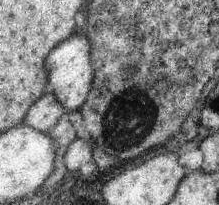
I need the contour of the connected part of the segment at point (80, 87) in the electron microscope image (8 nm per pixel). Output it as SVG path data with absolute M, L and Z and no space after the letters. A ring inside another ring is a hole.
M75 34L69 37L69 41L63 41L49 53L49 85L50 93L55 95L55 99L63 105L65 114L73 111L80 111L85 101L88 99L89 89L93 83L93 69L91 69L91 51L89 51L89 41L85 35Z

